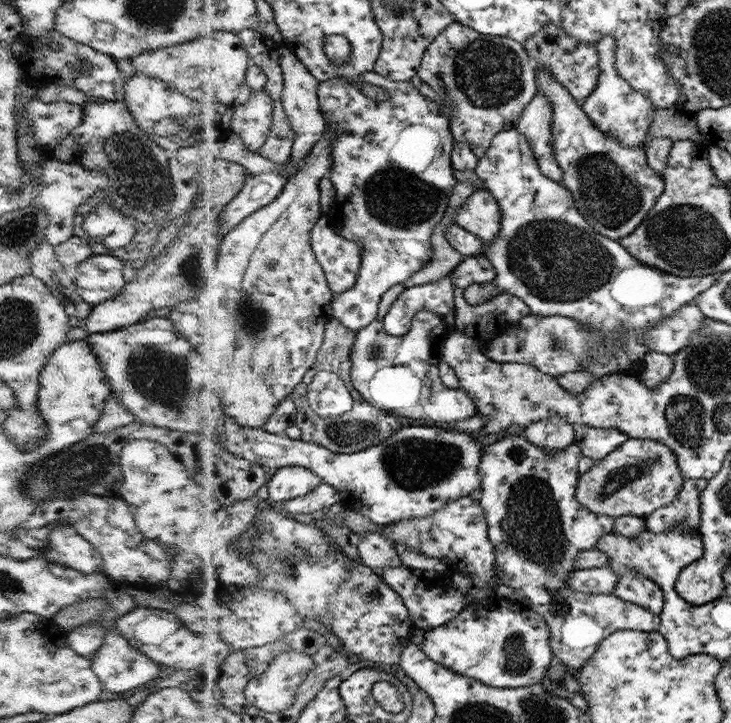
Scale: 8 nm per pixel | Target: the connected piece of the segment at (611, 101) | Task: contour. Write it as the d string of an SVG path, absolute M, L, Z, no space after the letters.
M604 37L596 45L599 54L598 83L592 94L587 96L581 105L582 109L603 132L615 136L620 144L627 145L628 148L631 146L644 147L645 143L650 140L647 134L653 121L656 106L649 97L632 88L620 76L615 60L617 47L615 40L612 37Z

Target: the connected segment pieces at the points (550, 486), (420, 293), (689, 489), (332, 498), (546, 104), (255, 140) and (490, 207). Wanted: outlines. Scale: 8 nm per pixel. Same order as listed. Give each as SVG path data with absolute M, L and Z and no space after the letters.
M509 433L485 448L478 465L481 488L477 499L486 510L490 539L495 545L495 564L499 568L500 584L513 588L522 596L524 604L544 617L551 633L551 648L558 660L569 667L582 668L592 658L600 642L613 632L656 631L662 620L650 608L632 604L613 593L576 592L575 588L567 584L571 574L578 570L575 564L579 562L582 552L596 548L600 538L614 532L615 522L613 517L594 513L576 500L578 461L583 456L579 445L572 444L559 454L548 453L542 447L532 444L525 435Z
M452 274L423 286L406 287L385 316L385 328L394 336L404 336L413 327L416 315L432 311L438 315L456 314Z
M684 478L678 498L665 507L657 508L644 517L647 528L653 533L673 531L674 527L696 529L699 532L702 504L695 479Z
M325 482L318 490L286 501L279 505L281 509L295 514L314 514L318 510L325 510L341 502L339 490L332 484Z
M539 91L534 99L527 104L519 124L518 132L532 140L532 148L536 148L536 156L540 156L540 168L552 176L553 181L562 182L563 169L555 156L552 134L553 106Z
M258 90L246 103L233 107L233 134L244 140L246 147L259 154L271 135L275 123L275 100L267 90Z
M476 190L464 203L459 204L459 209L455 212L455 223L462 225L468 232L475 233L484 242L490 242L499 235L501 227L501 212L497 200L488 190Z

